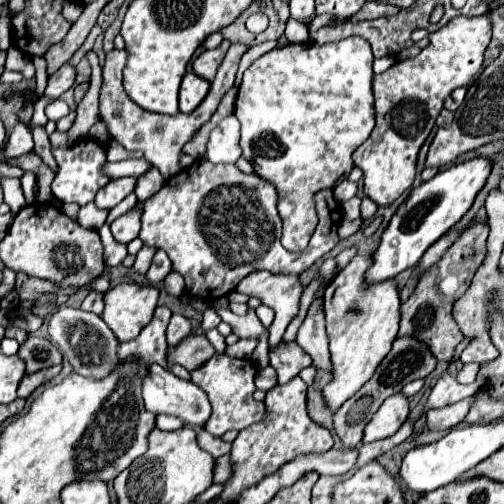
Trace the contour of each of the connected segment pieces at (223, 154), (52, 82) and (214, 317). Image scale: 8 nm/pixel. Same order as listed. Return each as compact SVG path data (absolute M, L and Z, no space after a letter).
M234 115L222 119L212 131L206 145L206 159L214 165L218 163L236 163L240 153L240 123Z
M64 65L60 71L56 71L48 79L44 95L52 97L52 99L58 99L62 93L66 93L74 85L74 79L76 79L76 65Z
M206 309L206 311L204 311L204 319L202 319L202 325L200 325L200 327L202 327L204 331L208 331L208 329L214 329L220 321L222 321L222 319L220 319L220 315L218 315L214 309Z

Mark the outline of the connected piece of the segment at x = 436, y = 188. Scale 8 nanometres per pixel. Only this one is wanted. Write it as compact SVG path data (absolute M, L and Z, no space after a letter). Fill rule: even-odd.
M486 155L474 157L464 163L450 165L444 171L438 171L436 177L432 177L430 181L424 181L416 189L412 189L410 197L398 207L390 225L382 233L380 247L372 255L374 263L366 271L366 281L368 283L386 281L390 277L396 277L404 269L416 265L420 261L420 257L424 255L424 251L436 239L440 239L444 233L448 233L468 213L468 209L472 207L476 195L480 193L480 189L484 187L486 179L492 171L492 163L494 163L492 157L486 157Z

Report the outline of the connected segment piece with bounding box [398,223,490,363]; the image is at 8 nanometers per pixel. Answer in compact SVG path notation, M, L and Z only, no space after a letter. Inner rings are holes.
M474 223L472 227L468 227L466 233L444 253L444 257L422 275L412 297L406 303L402 303L402 321L400 321L398 335L402 335L402 337L410 335L410 337L416 337L416 339L428 343L434 357L440 361L446 361L446 363L456 361L454 359L456 345L464 339L464 335L452 317L452 305L458 297L464 295L474 273L478 271L478 267L482 265L482 261L486 257L488 231L490 231L488 223ZM464 245L474 245L474 255L470 259L462 259L462 255L460 255L460 249Z

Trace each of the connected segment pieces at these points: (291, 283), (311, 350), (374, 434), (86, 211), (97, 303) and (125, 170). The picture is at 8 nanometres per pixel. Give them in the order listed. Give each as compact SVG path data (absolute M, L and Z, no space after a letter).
M256 271L244 277L236 291L250 297L260 297L264 305L274 309L276 317L272 321L272 327L268 327L268 351L276 349L288 323L298 315L300 297L304 293L304 285L300 283L300 279L296 275L274 275L268 271Z
M314 299L304 323L298 329L296 343L312 357L312 365L326 373L332 373L330 351L328 351L328 335L324 329L324 313L322 299Z
M396 393L388 397L380 409L372 415L368 425L364 427L364 437L362 443L370 443L376 439L390 437L398 431L398 427L406 421L408 417L408 399L404 393Z
M86 203L84 207L80 207L80 211L76 215L76 221L78 221L78 225L82 225L86 229L96 229L98 231L104 225L106 217L108 217L108 211L100 211L100 209L94 207L94 203Z
M91 291L81 304L81 309L101 315L104 309L103 294Z
M126 159L126 161L120 161L120 163L108 163L106 169L108 169L108 175L112 179L118 179L118 177L140 177L144 175L152 165L146 161L146 159Z

